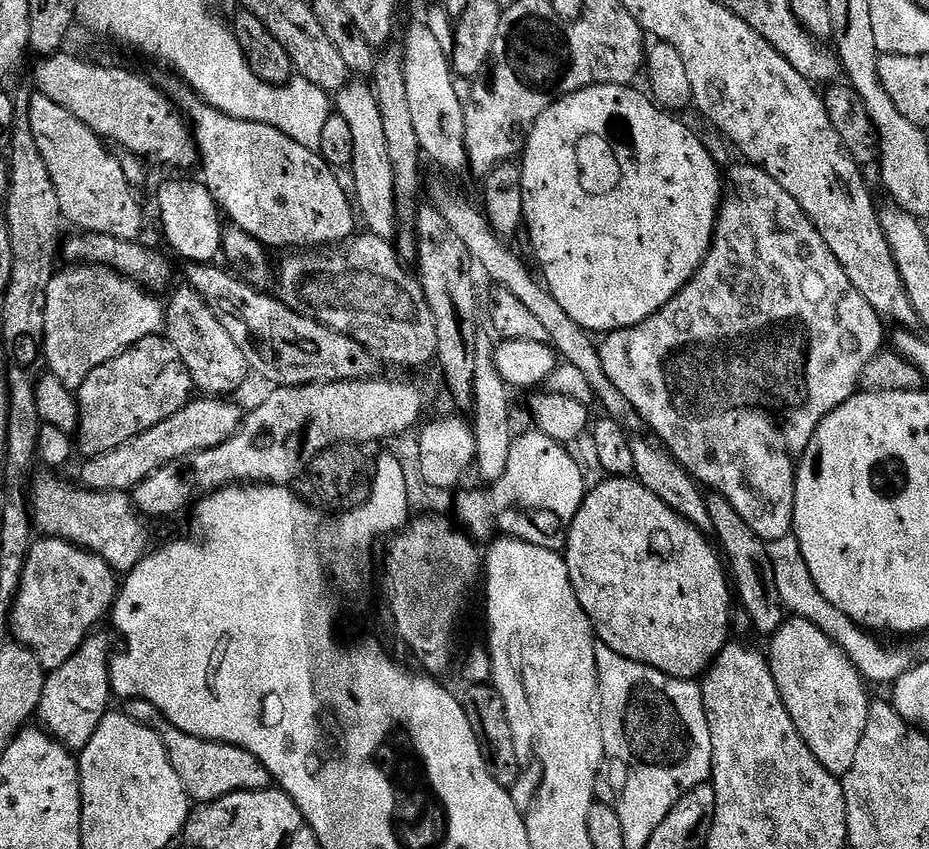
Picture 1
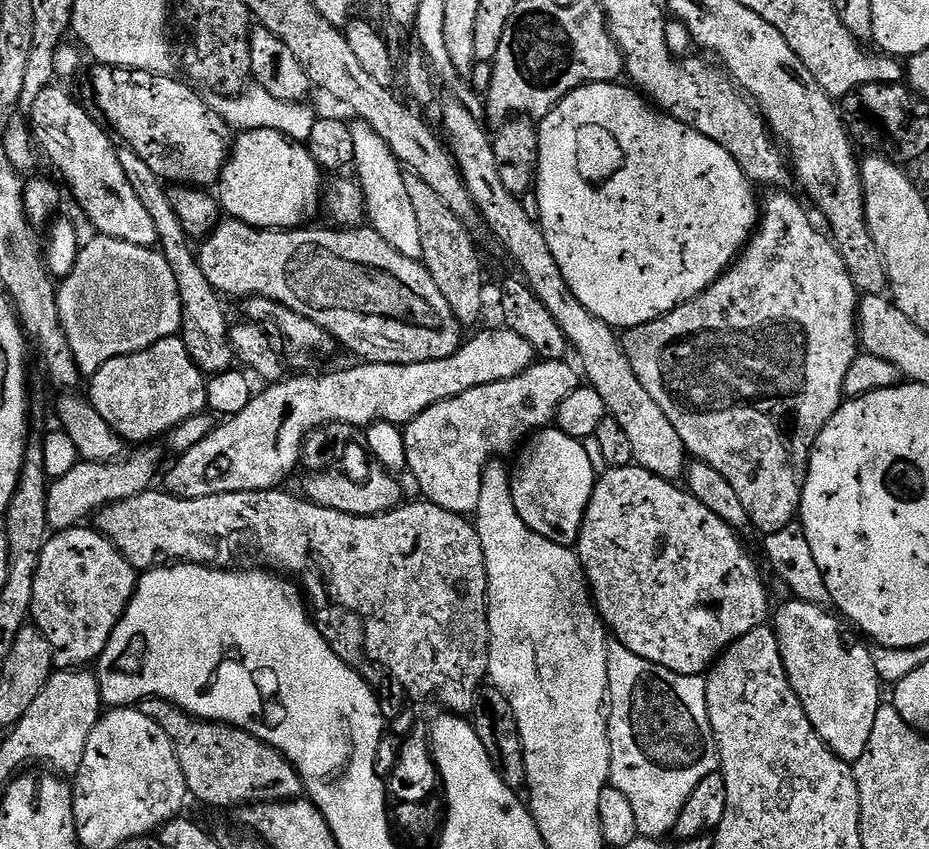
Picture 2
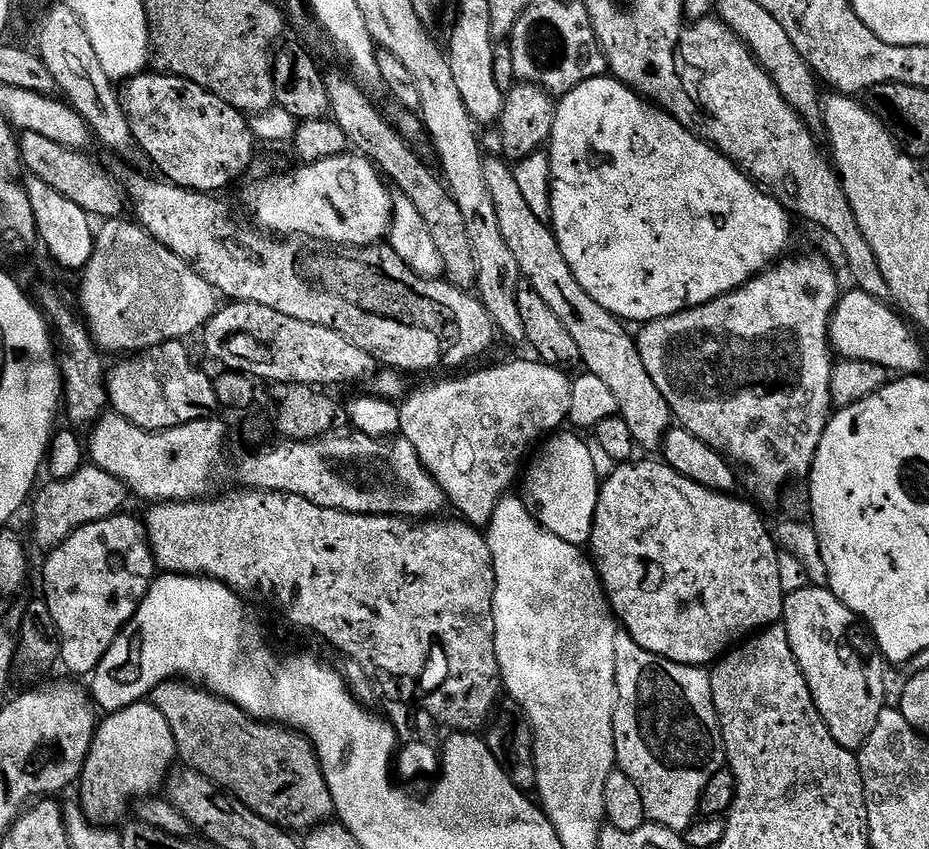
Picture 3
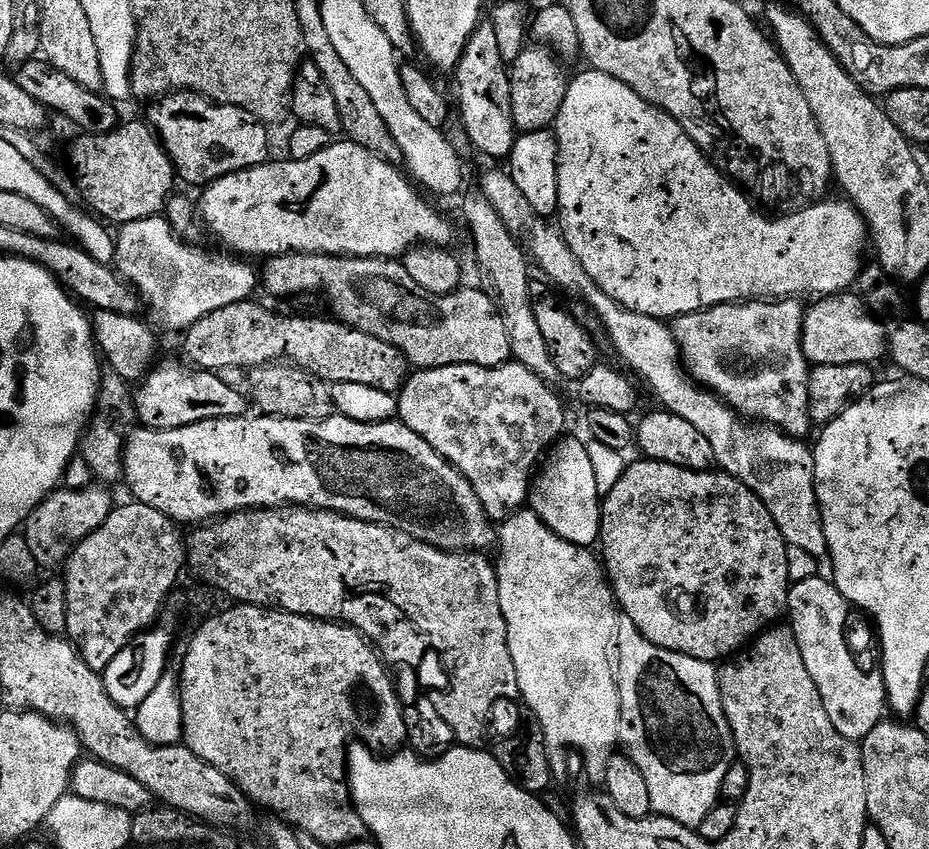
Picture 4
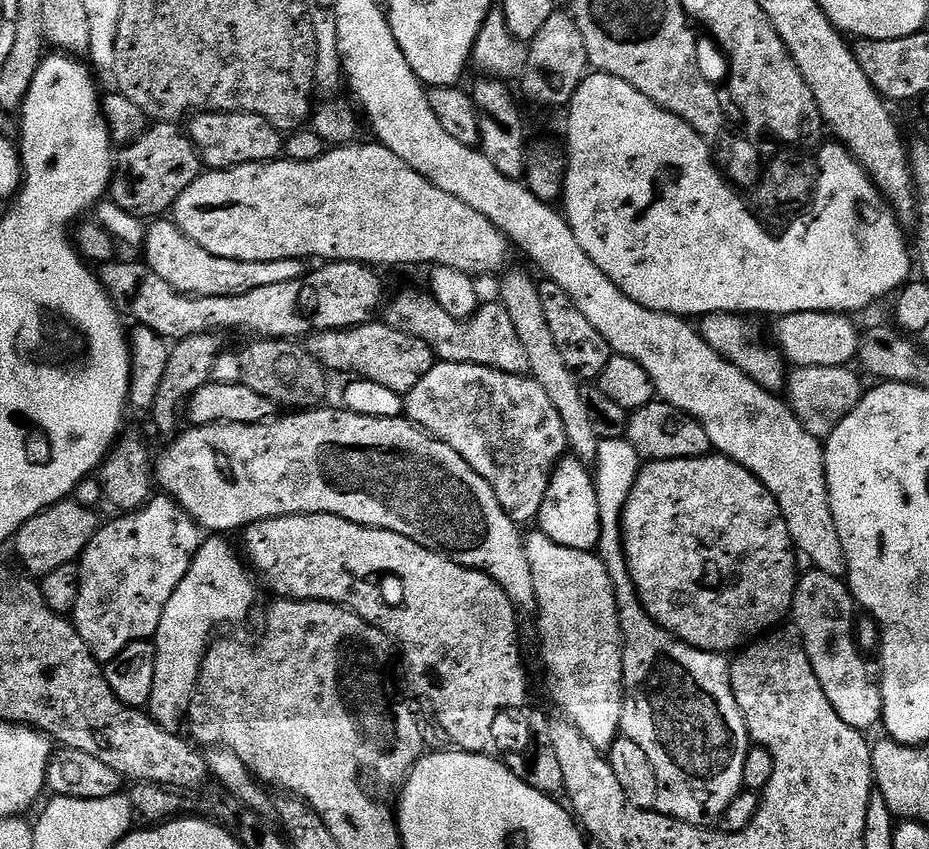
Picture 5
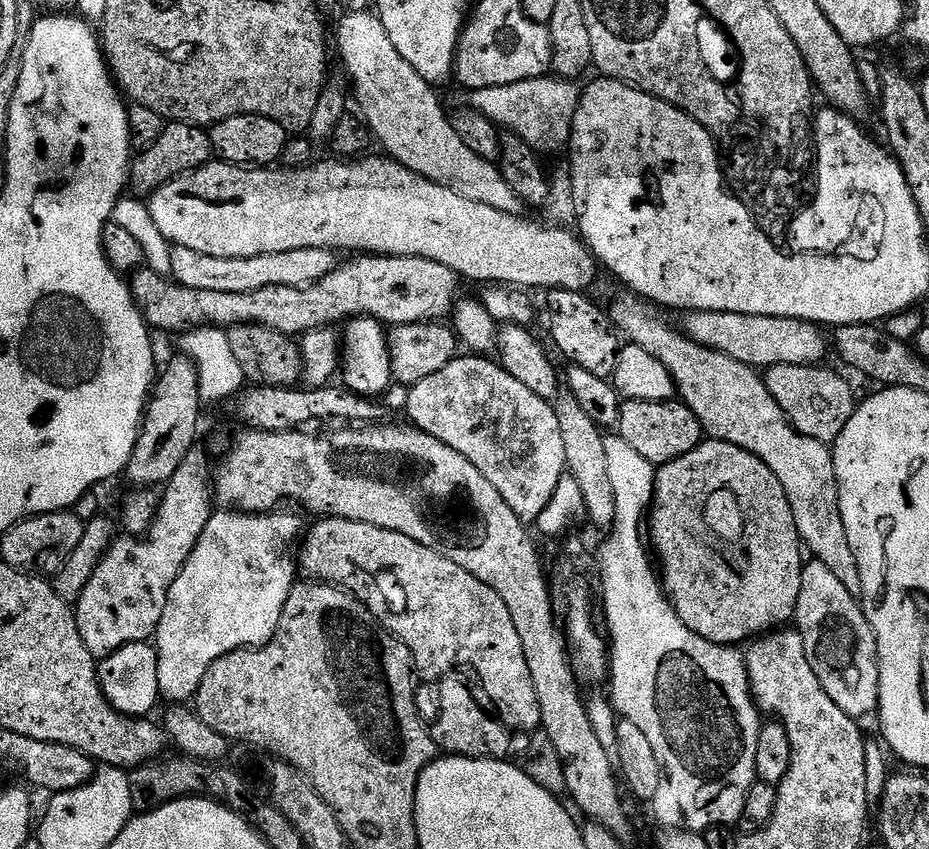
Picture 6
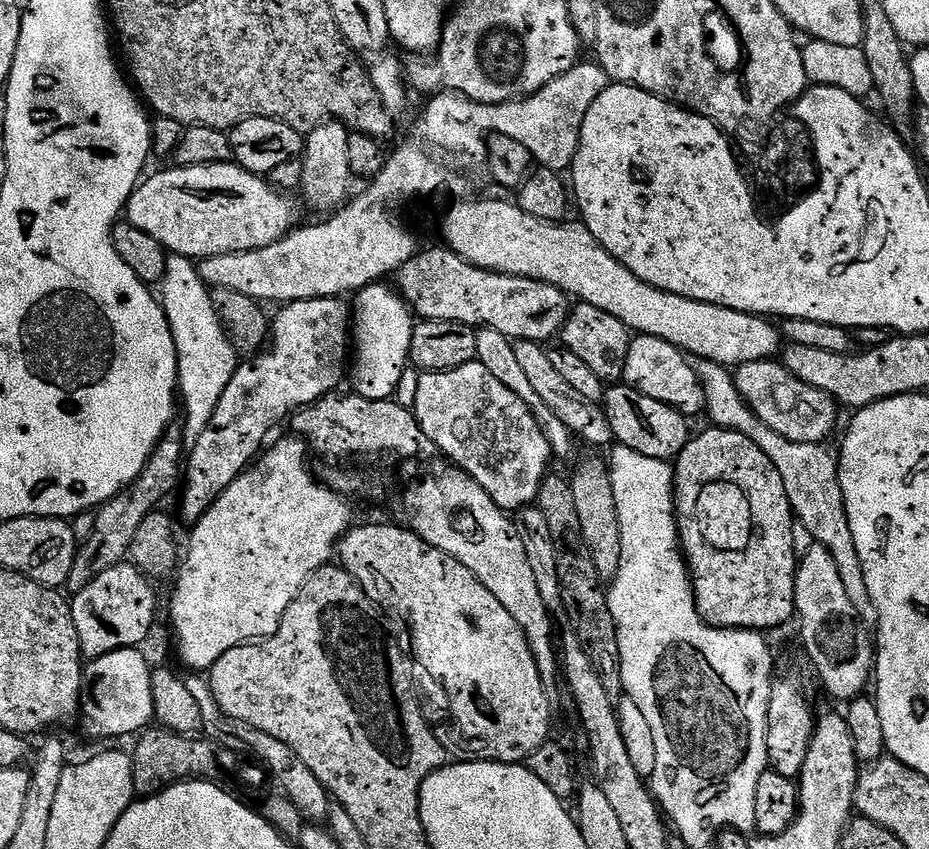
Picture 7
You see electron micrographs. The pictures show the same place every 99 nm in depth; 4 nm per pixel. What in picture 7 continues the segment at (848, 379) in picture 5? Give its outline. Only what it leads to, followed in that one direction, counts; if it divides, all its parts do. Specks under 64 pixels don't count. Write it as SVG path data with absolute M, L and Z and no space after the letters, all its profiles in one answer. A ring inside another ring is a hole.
M775 359L746 362L735 369L734 375L738 390L758 419L782 438L795 444L823 445L824 439L835 430L838 411L835 398L790 374L783 363Z

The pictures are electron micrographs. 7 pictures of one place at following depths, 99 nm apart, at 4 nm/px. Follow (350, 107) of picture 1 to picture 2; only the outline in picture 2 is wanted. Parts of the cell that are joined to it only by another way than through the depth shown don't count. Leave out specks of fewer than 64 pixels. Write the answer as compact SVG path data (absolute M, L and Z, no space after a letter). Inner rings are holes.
M353 119L351 126L354 134L354 176L364 191L367 223L378 234L382 234L382 238L386 238L386 242L390 242L398 254L406 254L406 258L411 260L423 261L418 217L410 203L410 194L406 191L405 169L400 159L382 138L378 138L376 131L365 120Z

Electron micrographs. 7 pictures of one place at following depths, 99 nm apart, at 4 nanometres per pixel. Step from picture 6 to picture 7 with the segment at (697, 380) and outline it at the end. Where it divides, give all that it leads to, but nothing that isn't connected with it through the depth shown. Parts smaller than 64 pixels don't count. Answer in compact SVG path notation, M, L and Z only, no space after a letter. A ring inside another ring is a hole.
M701 363L698 375L704 386L707 415L712 415L711 423L718 428L732 428L738 434L746 434L750 442L762 446L770 462L774 462L778 474L782 474L782 482L786 486L795 519L801 527L810 530L815 543L830 550L830 554L838 562L838 570L846 585L846 594L850 597L850 602L854 602L854 610L858 610L865 624L875 625L878 610L870 598L870 590L866 588L866 574L862 572L862 558L858 558L858 546L854 546L854 534L850 534L837 457L833 453L831 456L826 450L827 447L819 444L795 444L770 430L770 426L758 419L738 390L735 375L721 364Z

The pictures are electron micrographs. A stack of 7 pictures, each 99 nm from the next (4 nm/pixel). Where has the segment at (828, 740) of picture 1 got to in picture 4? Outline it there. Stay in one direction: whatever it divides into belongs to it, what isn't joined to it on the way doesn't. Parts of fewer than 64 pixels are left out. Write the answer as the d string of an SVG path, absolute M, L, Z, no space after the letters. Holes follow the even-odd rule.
M808 576L797 584L795 581L788 589L787 615L792 616L790 627L798 638L802 662L806 662L806 670L810 670L814 686L818 686L818 694L822 694L822 706L826 706L826 714L830 714L830 722L834 722L834 730L838 730L838 734L848 740L862 742L870 730L885 719L888 691L884 689L883 675L867 676L860 669L844 633L848 628L848 612L848 599L836 589L831 579Z

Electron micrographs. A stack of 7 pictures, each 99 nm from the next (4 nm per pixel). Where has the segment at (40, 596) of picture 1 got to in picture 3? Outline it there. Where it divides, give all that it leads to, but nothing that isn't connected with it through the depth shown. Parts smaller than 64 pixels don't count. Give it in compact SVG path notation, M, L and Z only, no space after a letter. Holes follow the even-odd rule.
M117 514L105 520L99 520L93 524L82 526L78 530L74 530L74 534L67 536L57 548L51 549L51 551L47 553L48 561L44 564L44 593L42 593L42 599L48 604L50 614L52 614L54 618L54 626L57 627L57 634L60 639L59 663L61 665L65 664L76 676L84 676L84 678L91 677L92 673L95 672L96 668L102 662L106 650L110 650L114 638L120 635L120 631L134 618L134 614L138 610L142 598L146 598L152 581L155 580L158 575L156 560L152 557L152 548L147 542L146 533L141 521L137 519L137 517L135 520L132 516L124 515L125 514Z

